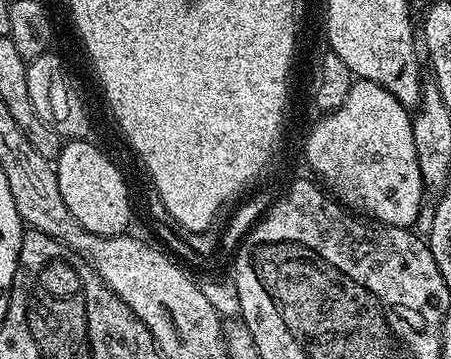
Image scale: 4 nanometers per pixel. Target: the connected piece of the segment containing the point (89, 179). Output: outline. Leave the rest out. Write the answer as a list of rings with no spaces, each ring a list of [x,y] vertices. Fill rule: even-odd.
[[[72,139],[61,148],[59,157],[54,161],[58,191],[62,191],[62,199],[66,199],[70,215],[74,215],[86,231],[103,237],[119,237],[134,215],[134,209],[128,202],[128,185],[119,167],[90,142],[88,139]]]

